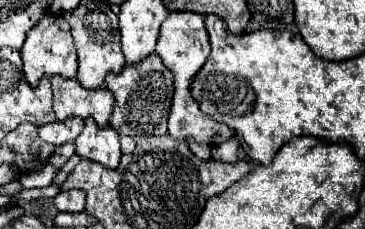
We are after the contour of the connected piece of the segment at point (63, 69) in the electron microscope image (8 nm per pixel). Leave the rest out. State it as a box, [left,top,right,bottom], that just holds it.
[20,17,78,87]

